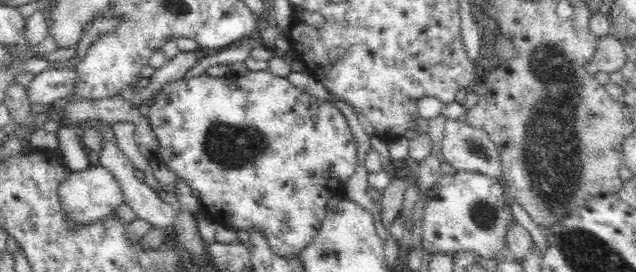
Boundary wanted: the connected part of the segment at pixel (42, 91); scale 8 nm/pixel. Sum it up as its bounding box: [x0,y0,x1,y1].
[26,68,78,106]

